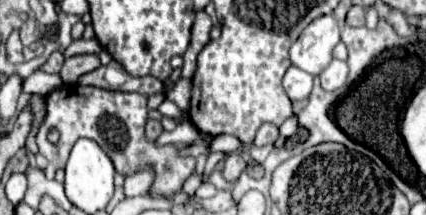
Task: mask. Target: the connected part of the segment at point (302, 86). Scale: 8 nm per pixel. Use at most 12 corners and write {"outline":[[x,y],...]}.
{"outline":[[289,66],[283,88],[291,100],[311,94],[313,76]]}

